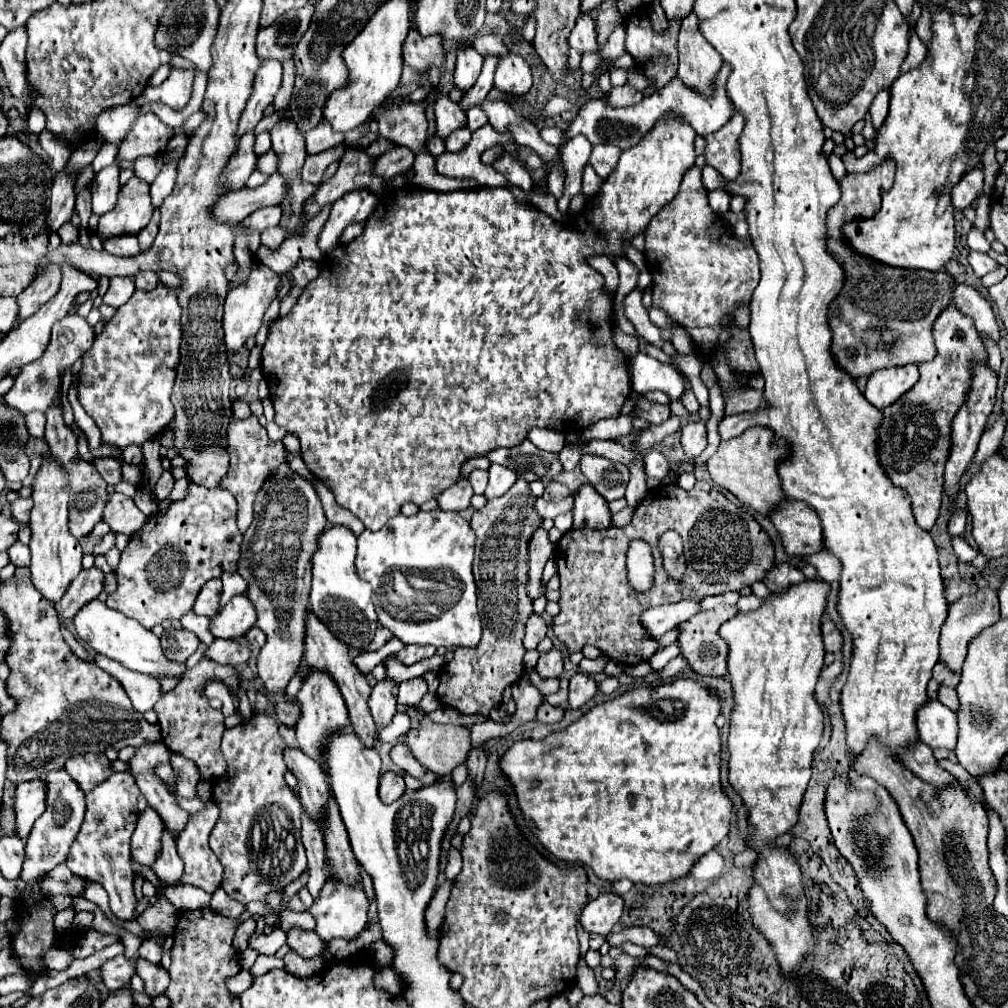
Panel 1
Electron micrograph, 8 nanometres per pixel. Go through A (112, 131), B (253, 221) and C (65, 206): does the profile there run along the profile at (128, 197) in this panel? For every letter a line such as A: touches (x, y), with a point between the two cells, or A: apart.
A: apart
B: apart
C: apart

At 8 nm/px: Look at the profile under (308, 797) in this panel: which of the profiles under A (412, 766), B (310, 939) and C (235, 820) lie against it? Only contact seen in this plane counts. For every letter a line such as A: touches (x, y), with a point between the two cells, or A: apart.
A: apart
B: apart
C: touches (284, 759)

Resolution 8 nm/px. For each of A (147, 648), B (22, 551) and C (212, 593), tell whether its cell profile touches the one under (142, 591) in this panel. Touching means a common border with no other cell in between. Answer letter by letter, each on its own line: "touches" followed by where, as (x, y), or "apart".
A: touches (128, 617)
B: apart
C: touches (201, 588)

